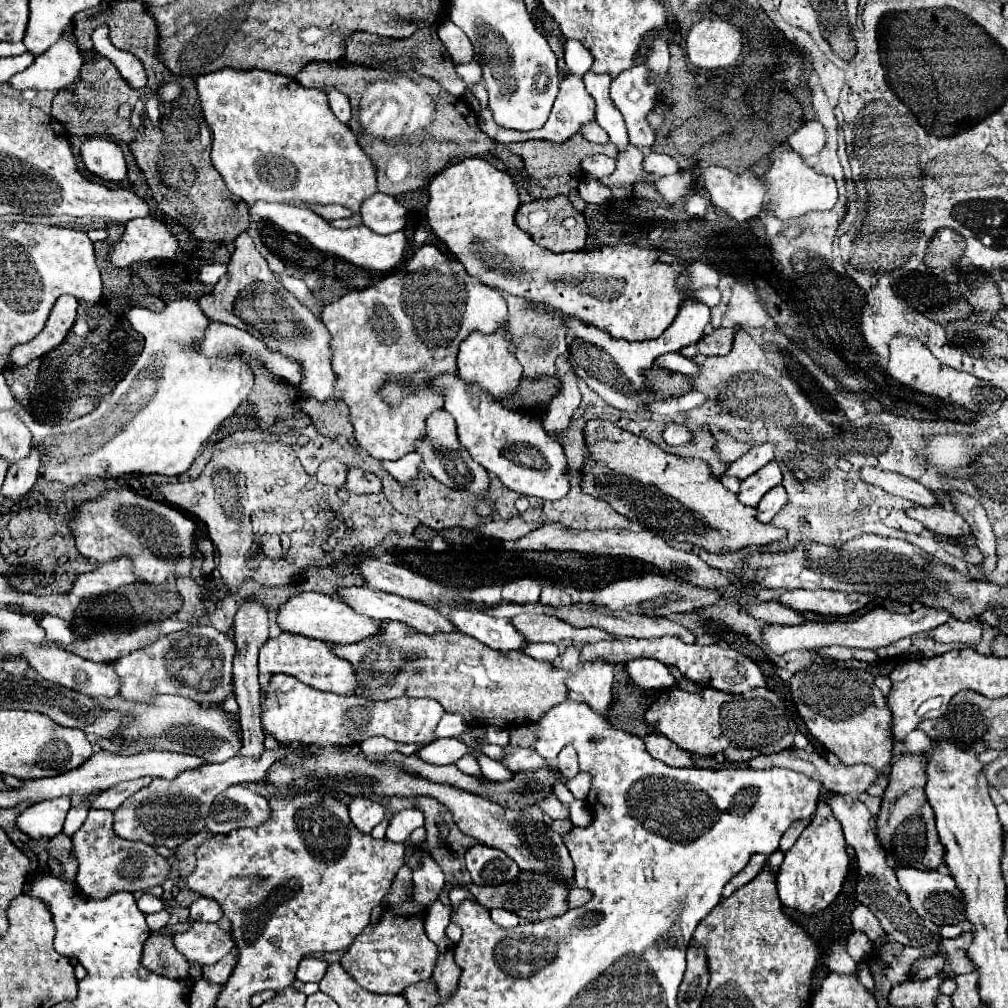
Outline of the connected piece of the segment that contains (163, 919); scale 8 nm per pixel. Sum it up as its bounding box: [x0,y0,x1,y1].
[147,909,169,931]

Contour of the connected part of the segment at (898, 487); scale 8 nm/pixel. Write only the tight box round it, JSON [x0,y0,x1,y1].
[859,467,937,507]

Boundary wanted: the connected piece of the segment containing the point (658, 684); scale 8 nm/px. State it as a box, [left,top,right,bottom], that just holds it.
[627,659,675,689]

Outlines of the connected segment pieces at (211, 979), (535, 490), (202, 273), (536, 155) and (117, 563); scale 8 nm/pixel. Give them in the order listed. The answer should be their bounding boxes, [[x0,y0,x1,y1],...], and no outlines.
[[203,953,237,985],[433,375,569,499],[199,263,227,285],[505,135,617,199],[71,555,137,601]]

